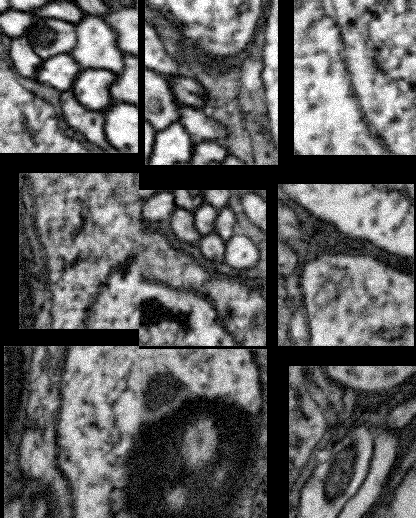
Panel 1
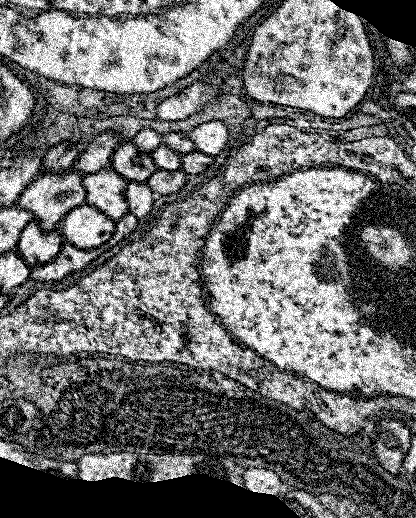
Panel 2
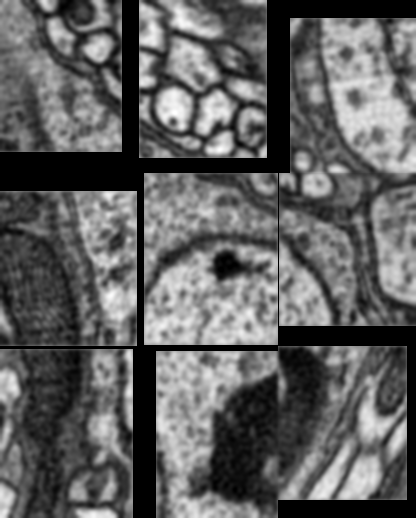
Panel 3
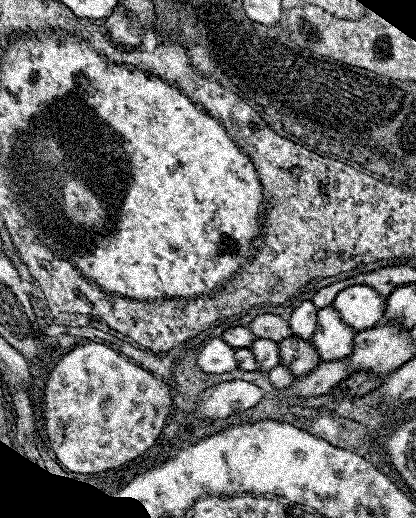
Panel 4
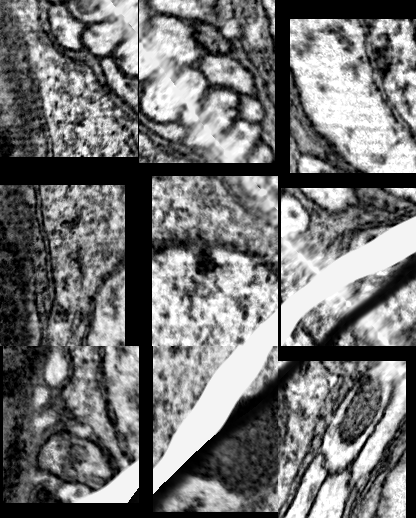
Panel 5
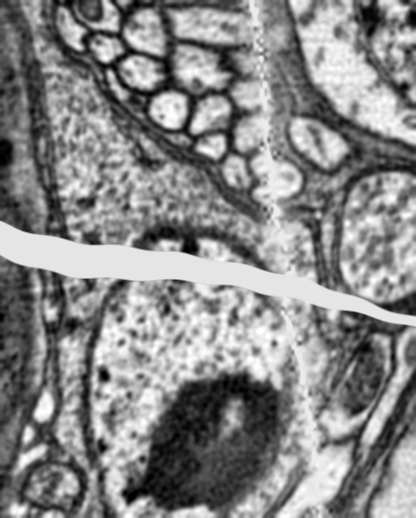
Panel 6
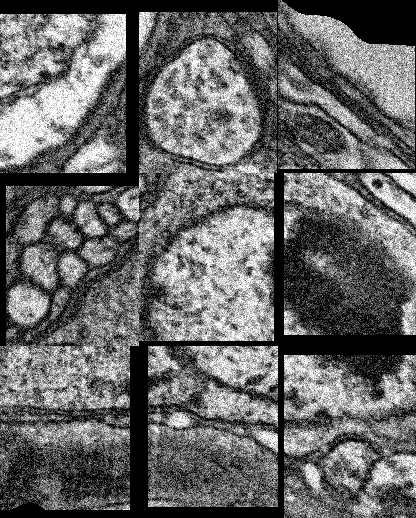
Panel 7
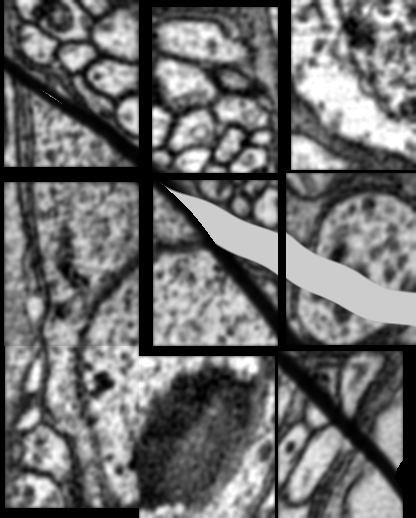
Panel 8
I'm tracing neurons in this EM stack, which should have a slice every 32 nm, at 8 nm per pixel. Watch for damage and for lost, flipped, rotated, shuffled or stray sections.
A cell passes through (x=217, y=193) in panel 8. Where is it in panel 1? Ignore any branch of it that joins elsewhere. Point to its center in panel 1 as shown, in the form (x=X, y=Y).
(x=183, y=223)

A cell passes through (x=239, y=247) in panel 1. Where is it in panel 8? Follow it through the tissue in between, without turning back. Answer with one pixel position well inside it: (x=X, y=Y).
(x=271, y=209)

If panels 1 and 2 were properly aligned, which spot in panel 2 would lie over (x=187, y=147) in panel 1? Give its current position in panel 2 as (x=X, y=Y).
(x=110, y=179)

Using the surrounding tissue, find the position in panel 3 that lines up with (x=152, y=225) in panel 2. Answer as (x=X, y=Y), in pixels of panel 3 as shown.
(x=214, y=180)

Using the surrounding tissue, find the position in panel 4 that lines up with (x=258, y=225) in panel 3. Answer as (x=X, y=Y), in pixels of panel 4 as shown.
(x=238, y=296)

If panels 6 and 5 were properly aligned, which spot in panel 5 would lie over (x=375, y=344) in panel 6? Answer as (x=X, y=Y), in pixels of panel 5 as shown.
(x=376, y=374)

